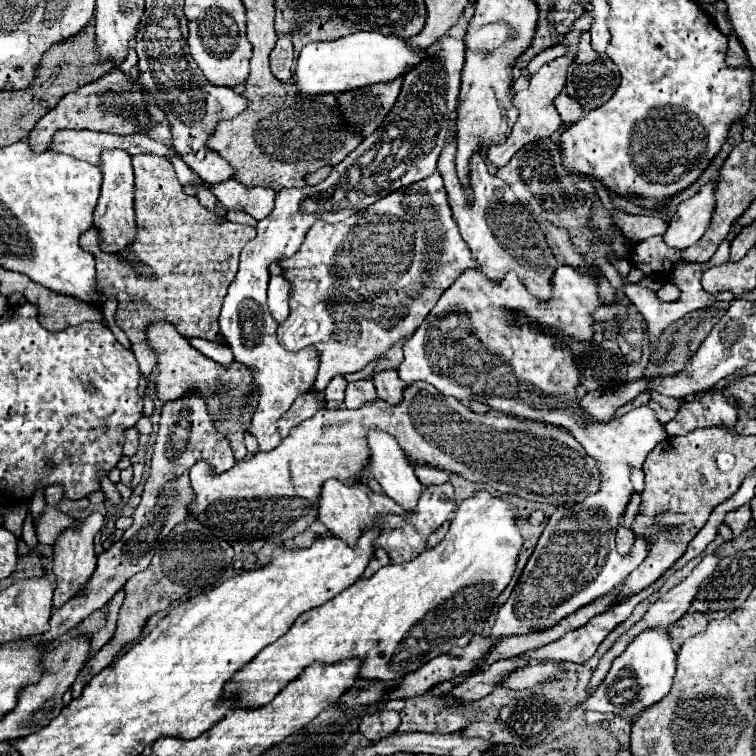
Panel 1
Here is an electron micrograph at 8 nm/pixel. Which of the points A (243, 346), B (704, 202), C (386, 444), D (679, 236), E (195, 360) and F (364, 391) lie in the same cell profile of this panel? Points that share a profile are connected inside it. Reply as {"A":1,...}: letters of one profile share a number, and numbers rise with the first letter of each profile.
{"A":1,"B":2,"C":3,"D":2,"E":4,"F":5}

